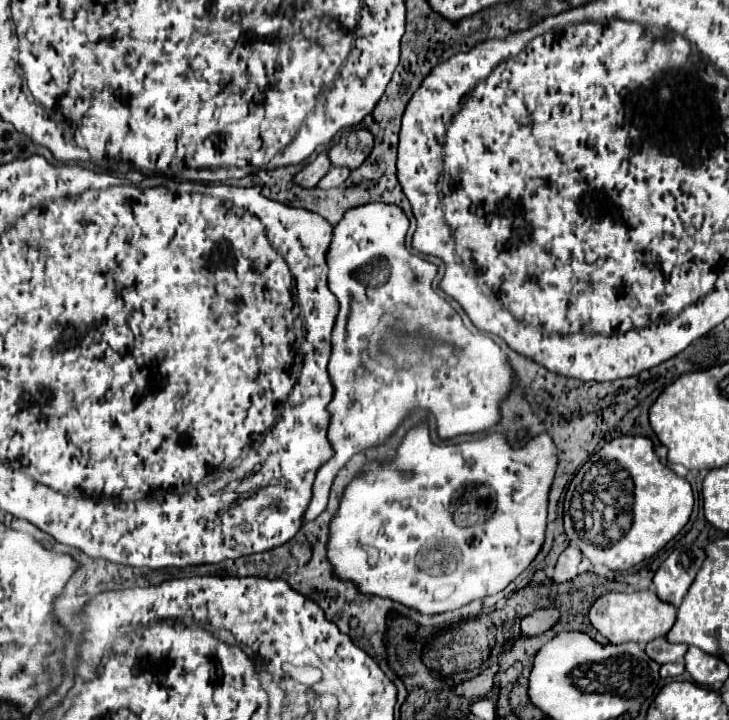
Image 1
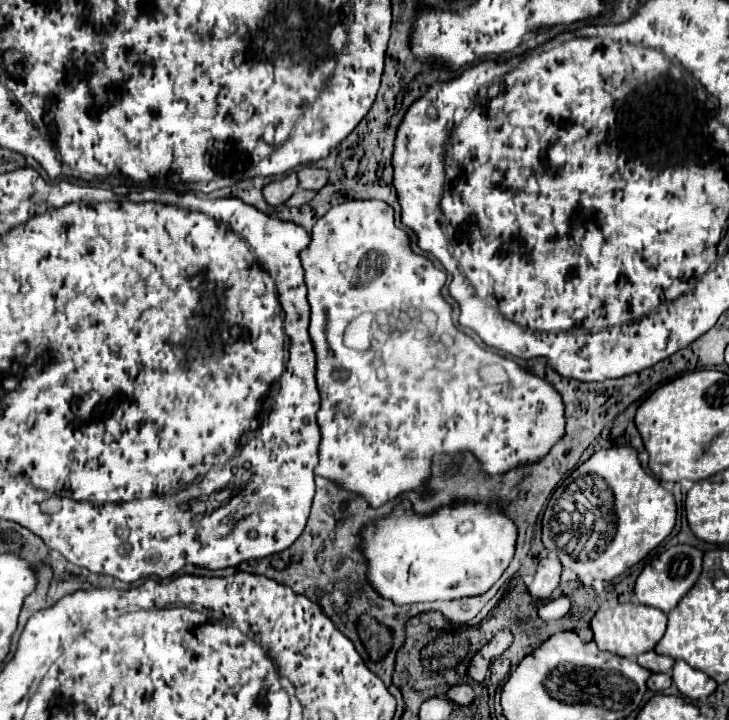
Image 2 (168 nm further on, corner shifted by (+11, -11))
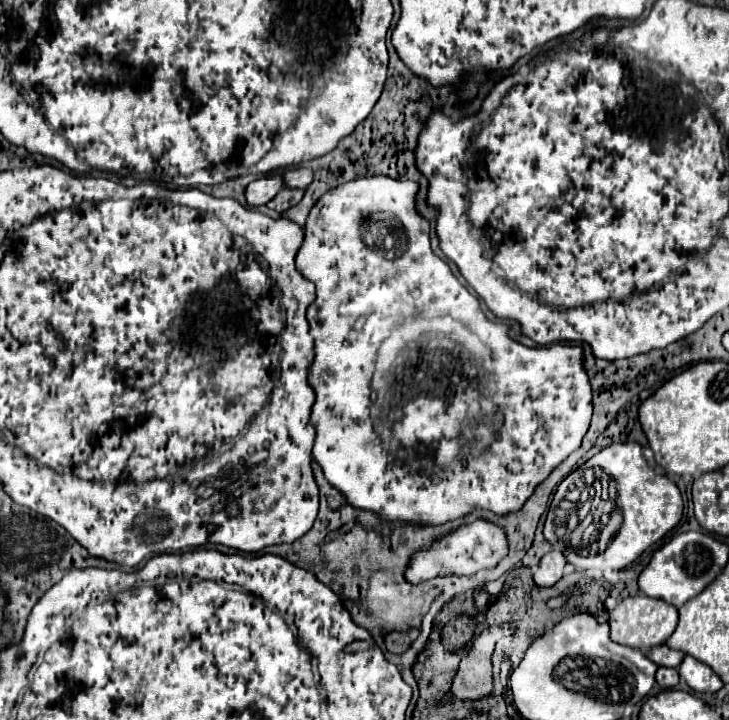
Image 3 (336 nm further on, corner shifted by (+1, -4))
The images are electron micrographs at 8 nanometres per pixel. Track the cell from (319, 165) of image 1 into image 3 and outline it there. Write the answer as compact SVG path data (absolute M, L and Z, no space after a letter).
M269 173L269 175L263 175L255 181L249 183L245 195L247 195L247 201L249 205L265 205L267 201L271 201L271 197L275 197L281 189L283 189L283 175L281 173Z

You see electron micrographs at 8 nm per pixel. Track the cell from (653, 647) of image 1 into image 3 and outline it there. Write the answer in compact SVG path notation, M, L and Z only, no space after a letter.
M667 645L651 647L651 649L645 651L645 655L647 655L653 663L657 663L657 665L661 665L661 667L679 667L681 661L683 661L683 657L685 657L683 651L675 651L675 649L671 649L671 647L667 647Z

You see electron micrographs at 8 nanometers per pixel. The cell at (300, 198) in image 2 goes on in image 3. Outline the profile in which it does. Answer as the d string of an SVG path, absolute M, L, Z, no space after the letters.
M283 189L283 193L279 193L275 199L271 199L271 201L267 203L267 207L271 207L271 209L283 213L283 211L287 211L289 207L293 207L295 203L299 203L299 201L303 199L303 193L305 193L303 189Z

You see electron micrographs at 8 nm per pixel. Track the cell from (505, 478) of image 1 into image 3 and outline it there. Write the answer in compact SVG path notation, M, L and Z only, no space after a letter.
M477 519L473 523L465 523L451 531L447 537L439 537L439 541L431 541L427 549L419 549L415 555L411 555L411 561L405 569L407 581L411 585L419 585L423 581L435 579L435 577L471 577L479 571L493 569L499 565L499 561L507 557L507 533L505 529L499 529L499 525L487 521L487 519Z

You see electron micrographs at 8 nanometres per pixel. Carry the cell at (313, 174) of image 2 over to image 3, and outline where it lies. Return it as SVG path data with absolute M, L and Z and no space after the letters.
M299 167L299 169L285 171L283 179L285 179L285 185L297 187L297 189L307 189L307 185L311 185L311 181L313 181L313 173L311 173L311 169Z

